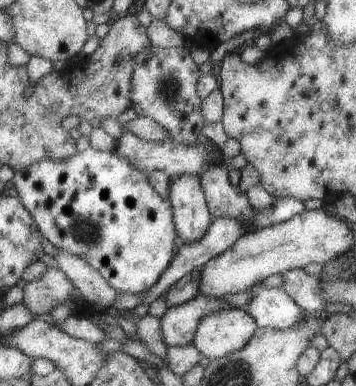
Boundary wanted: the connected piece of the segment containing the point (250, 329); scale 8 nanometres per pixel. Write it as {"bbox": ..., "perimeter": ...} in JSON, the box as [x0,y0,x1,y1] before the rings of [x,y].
{"bbox":[192,307,256,361],"perimeter":[[[229,307],[204,316],[192,343],[212,361],[243,348],[256,330],[255,319],[245,308]]]}

